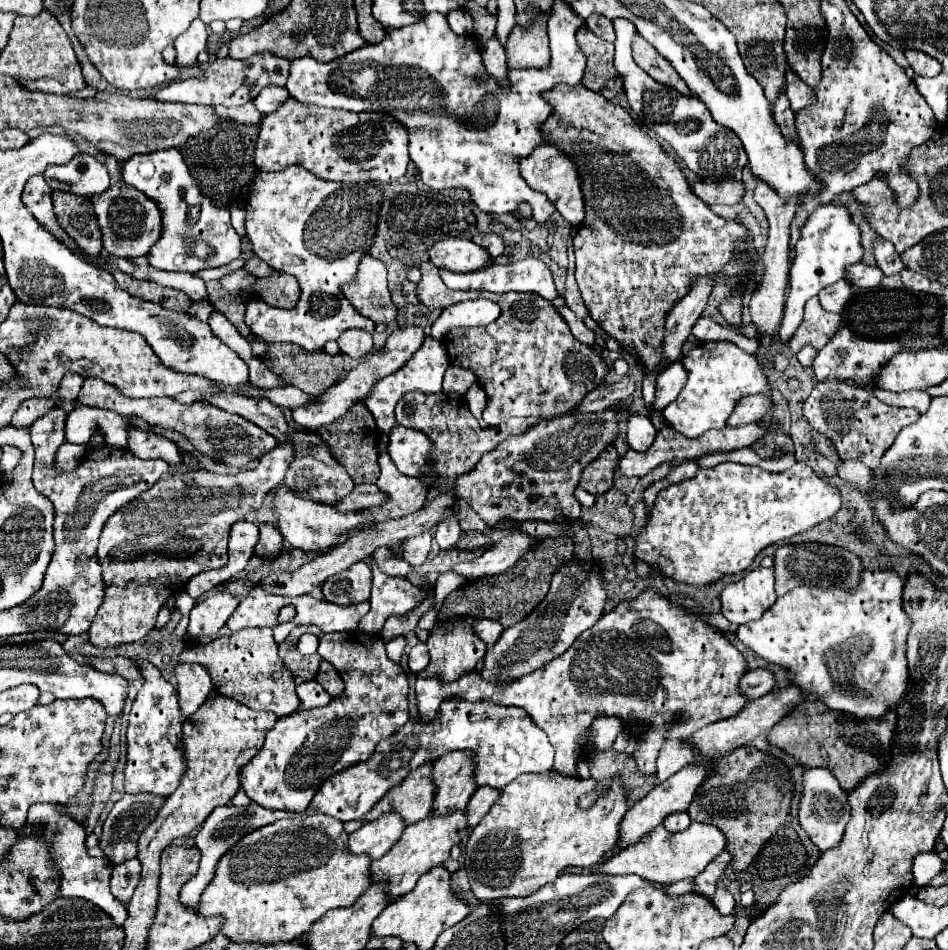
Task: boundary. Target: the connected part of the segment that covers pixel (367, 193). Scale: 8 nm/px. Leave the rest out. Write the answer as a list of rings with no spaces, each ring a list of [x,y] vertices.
[[[287,168],[279,174],[257,174],[253,192],[245,202],[245,232],[253,244],[253,252],[263,258],[271,268],[279,272],[293,274],[299,280],[301,296],[299,302],[291,310],[283,308],[273,308],[265,304],[262,300],[251,300],[247,303],[245,312],[245,324],[251,330],[253,340],[249,340],[253,356],[263,358],[269,350],[271,344],[277,342],[287,342],[287,344],[297,344],[307,352],[321,350],[325,342],[337,340],[341,332],[359,328],[373,332],[375,324],[369,318],[363,318],[345,298],[339,294],[339,284],[347,282],[347,278],[353,278],[355,266],[359,266],[359,258],[367,254],[373,236],[375,236],[375,210],[379,210],[379,200],[381,192],[373,188],[371,184],[363,186],[343,186],[341,182],[319,182],[313,174],[307,174],[307,170],[297,168]]]

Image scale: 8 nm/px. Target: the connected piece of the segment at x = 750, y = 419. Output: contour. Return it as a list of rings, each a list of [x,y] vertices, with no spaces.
[[[761,394],[757,396],[745,396],[735,404],[735,410],[727,418],[727,426],[743,426],[743,424],[753,424],[763,420],[771,410],[771,400],[763,398]]]

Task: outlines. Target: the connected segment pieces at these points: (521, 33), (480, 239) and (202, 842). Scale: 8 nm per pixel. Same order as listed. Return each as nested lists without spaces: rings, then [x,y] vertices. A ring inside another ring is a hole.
[[[541,14],[531,26],[515,26],[507,44],[507,68],[545,68],[549,66],[549,42],[547,42],[549,14]]]
[[[479,234],[479,236],[473,238],[473,242],[481,244],[481,246],[487,246],[487,250],[489,250],[489,254],[491,254],[493,258],[501,256],[503,250],[505,250],[505,242],[503,242],[503,238],[497,236],[497,234]]]
[[[251,802],[247,808],[237,808],[237,806],[223,806],[223,810],[215,810],[215,814],[211,814],[211,818],[207,818],[207,822],[203,822],[203,828],[199,830],[197,838],[195,838],[195,844],[197,848],[201,850],[201,859],[199,865],[199,872],[181,888],[179,892],[179,902],[185,906],[185,908],[195,908],[199,904],[199,896],[203,894],[203,890],[207,888],[207,882],[211,882],[213,874],[215,874],[215,862],[219,862],[221,854],[231,848],[237,840],[243,838],[243,834],[251,832],[251,830],[257,830],[259,826],[265,826],[265,824],[271,824],[275,820],[281,820],[281,818],[293,818],[293,814],[289,812],[283,812],[283,810],[269,810],[269,808],[263,808],[255,802]]]

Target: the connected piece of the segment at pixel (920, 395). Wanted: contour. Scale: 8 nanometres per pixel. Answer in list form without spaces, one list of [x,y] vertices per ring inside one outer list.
[[[873,390],[873,394],[881,402],[885,402],[887,406],[907,406],[907,408],[915,408],[919,414],[925,414],[929,410],[929,404],[931,404],[931,396],[927,392],[921,392],[921,390],[911,390],[911,392],[903,392],[903,394]]]

